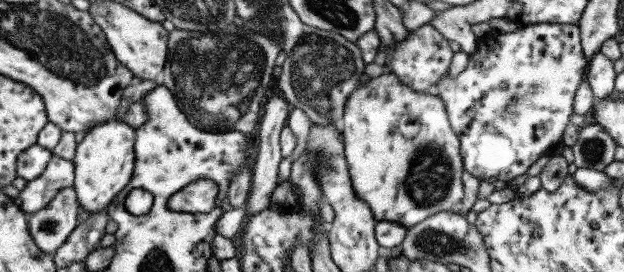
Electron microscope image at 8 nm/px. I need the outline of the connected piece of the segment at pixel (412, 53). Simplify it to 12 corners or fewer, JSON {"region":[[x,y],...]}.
{"region":[[431,25],[377,48],[385,72],[424,92],[448,71],[453,51]]}

